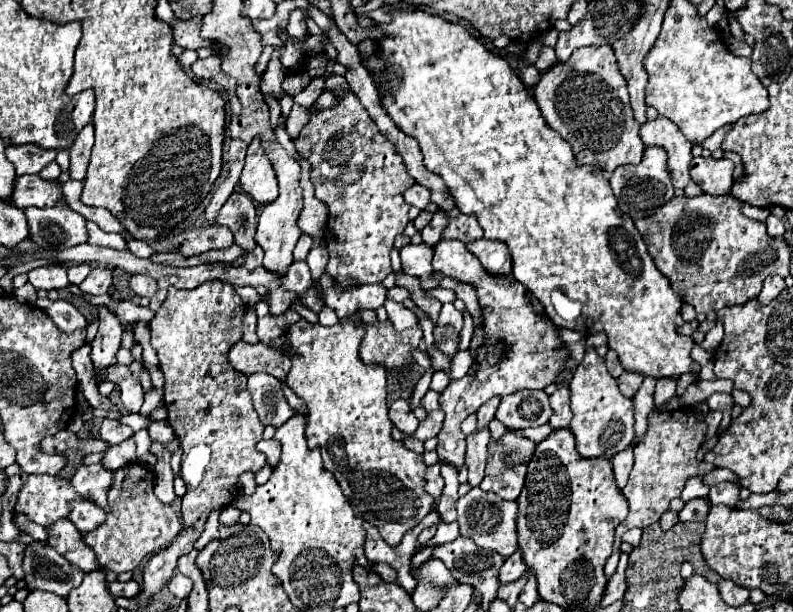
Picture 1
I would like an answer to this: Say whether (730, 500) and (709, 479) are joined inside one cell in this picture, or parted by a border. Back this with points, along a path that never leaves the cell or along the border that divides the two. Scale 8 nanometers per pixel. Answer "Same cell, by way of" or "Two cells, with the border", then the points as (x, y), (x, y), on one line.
Two cells, with the border (710, 487), (714, 486), (715, 484), (720, 484), (724, 481), (738, 482)

